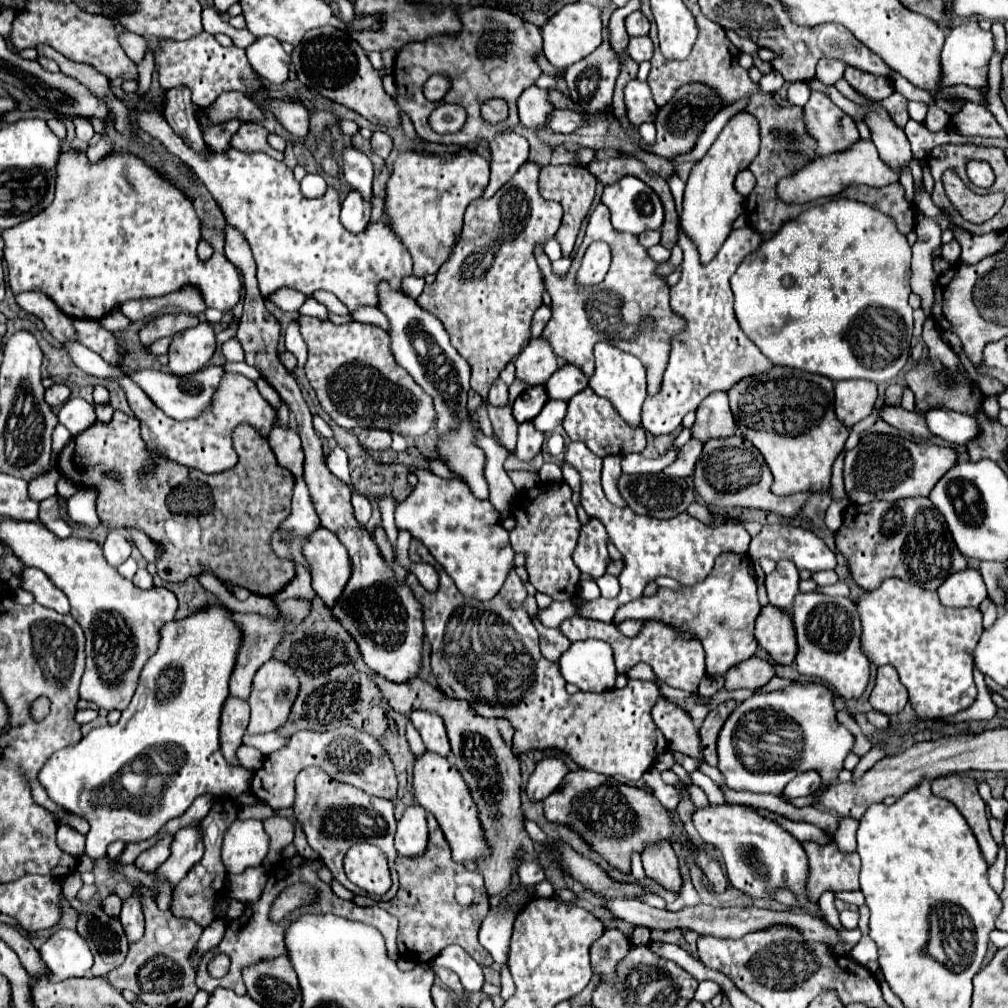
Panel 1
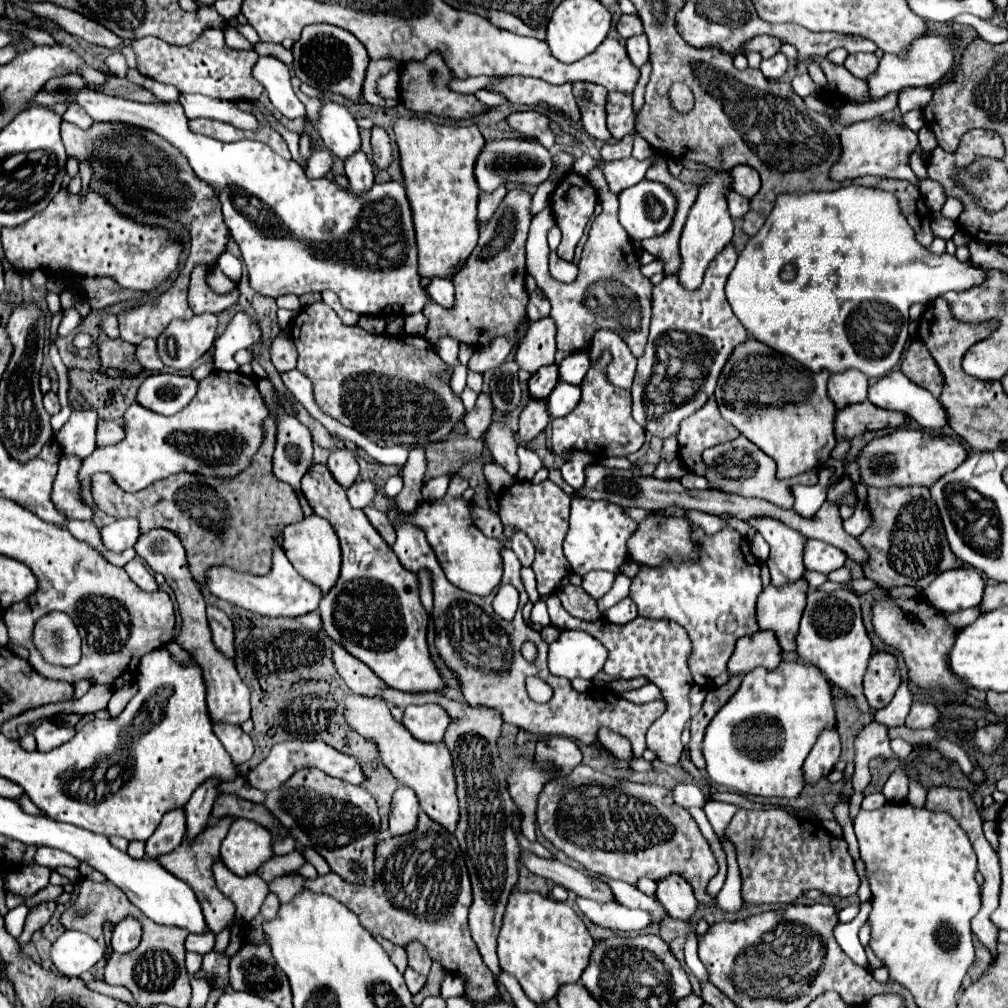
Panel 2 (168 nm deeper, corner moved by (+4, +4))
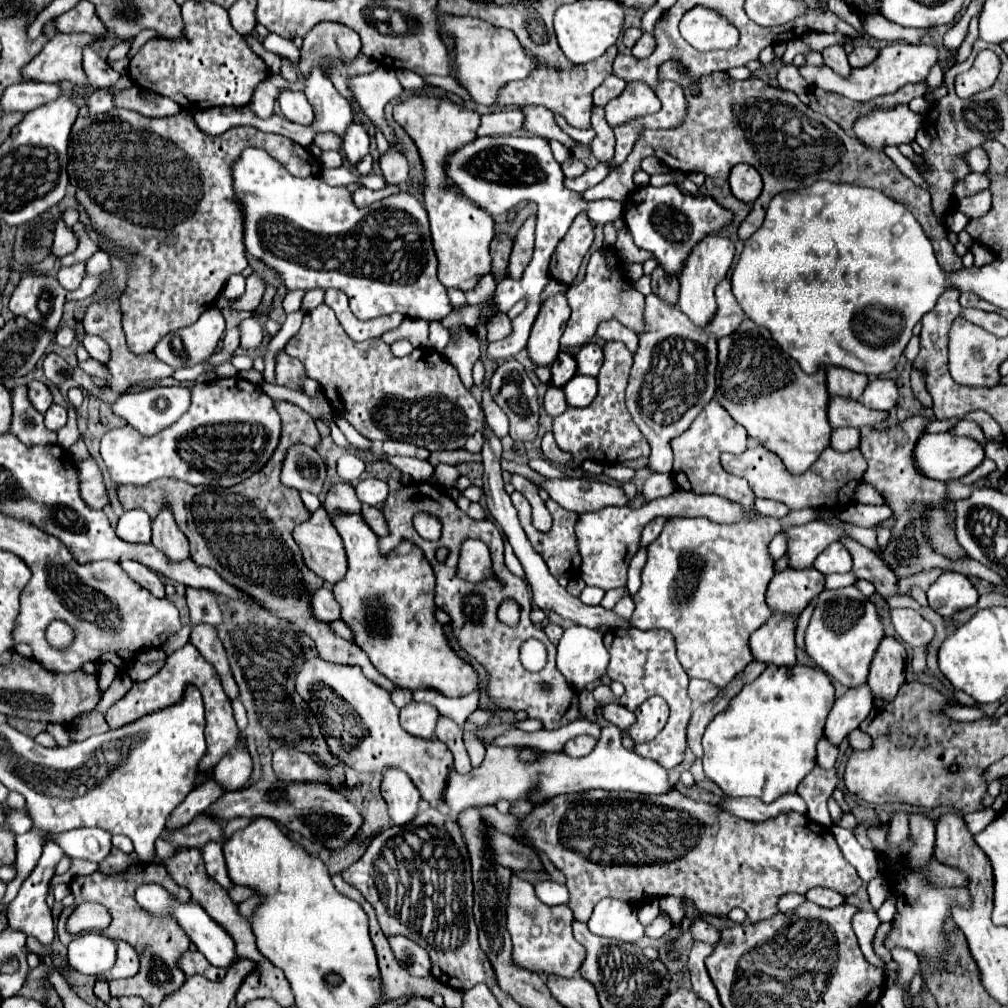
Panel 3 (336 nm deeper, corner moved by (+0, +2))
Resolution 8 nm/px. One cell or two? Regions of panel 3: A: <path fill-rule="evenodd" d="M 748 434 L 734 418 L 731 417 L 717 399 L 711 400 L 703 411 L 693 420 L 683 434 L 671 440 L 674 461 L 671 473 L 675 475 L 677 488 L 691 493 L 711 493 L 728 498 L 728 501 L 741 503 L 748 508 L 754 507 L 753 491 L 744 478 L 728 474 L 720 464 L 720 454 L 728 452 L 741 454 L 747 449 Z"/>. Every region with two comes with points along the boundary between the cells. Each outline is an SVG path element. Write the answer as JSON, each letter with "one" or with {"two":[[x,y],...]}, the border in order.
{"A":"one"}

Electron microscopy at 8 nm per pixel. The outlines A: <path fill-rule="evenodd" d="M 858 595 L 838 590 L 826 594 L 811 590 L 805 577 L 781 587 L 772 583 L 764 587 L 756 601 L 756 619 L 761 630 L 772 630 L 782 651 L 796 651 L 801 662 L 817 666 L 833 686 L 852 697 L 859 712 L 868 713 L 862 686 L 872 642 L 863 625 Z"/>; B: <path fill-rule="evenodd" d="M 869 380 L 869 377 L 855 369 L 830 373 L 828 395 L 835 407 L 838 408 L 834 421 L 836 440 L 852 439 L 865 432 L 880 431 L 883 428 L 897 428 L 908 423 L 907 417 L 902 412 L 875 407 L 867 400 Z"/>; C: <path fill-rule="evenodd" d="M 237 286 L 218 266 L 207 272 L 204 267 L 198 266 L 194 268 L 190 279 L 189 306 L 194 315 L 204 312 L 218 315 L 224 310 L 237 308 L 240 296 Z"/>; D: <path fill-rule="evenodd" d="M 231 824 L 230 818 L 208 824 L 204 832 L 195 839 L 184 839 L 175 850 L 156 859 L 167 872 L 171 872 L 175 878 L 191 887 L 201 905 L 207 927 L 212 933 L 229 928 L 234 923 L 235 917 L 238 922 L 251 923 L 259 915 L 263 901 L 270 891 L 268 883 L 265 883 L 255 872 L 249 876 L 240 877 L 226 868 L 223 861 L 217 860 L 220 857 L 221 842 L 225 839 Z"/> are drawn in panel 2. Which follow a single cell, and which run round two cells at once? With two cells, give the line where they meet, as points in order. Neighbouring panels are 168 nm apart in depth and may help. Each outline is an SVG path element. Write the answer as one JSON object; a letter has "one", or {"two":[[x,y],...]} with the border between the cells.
{"A":{"two":[[810,589],[805,596],[805,606],[795,637],[796,650]]},"B":{"two":[[866,399],[852,403],[838,409]]},"C":{"two":[[207,272],[205,274],[205,281],[214,291],[225,294],[229,290],[236,289]]},"D":{"two":[[216,858],[211,865],[212,876],[216,887],[234,905],[235,916]]}}

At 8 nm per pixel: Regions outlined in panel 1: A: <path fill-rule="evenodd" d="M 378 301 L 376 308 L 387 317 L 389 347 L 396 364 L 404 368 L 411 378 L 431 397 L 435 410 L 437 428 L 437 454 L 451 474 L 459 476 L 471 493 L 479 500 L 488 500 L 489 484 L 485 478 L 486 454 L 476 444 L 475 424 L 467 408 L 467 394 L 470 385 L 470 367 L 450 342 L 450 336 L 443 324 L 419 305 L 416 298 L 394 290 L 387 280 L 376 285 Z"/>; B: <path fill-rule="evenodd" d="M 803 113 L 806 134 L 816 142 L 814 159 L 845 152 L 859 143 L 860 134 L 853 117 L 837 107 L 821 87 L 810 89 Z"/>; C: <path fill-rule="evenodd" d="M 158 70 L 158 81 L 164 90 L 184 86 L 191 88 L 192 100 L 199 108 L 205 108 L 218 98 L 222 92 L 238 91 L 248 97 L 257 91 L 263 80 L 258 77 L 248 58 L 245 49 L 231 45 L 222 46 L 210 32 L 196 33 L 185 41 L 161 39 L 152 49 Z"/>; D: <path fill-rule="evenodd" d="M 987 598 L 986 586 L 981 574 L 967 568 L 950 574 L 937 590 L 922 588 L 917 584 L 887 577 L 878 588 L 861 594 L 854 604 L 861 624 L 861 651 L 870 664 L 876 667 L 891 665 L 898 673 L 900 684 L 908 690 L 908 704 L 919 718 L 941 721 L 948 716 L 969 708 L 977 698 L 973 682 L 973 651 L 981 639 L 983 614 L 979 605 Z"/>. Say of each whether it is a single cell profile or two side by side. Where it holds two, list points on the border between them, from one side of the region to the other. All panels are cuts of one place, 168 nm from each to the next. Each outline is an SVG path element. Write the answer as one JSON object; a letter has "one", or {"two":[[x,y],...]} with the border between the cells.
{"A":"one","B":"one","C":"one","D":{"two":[[936,590],[939,600],[951,608],[967,605],[978,607]]}}

